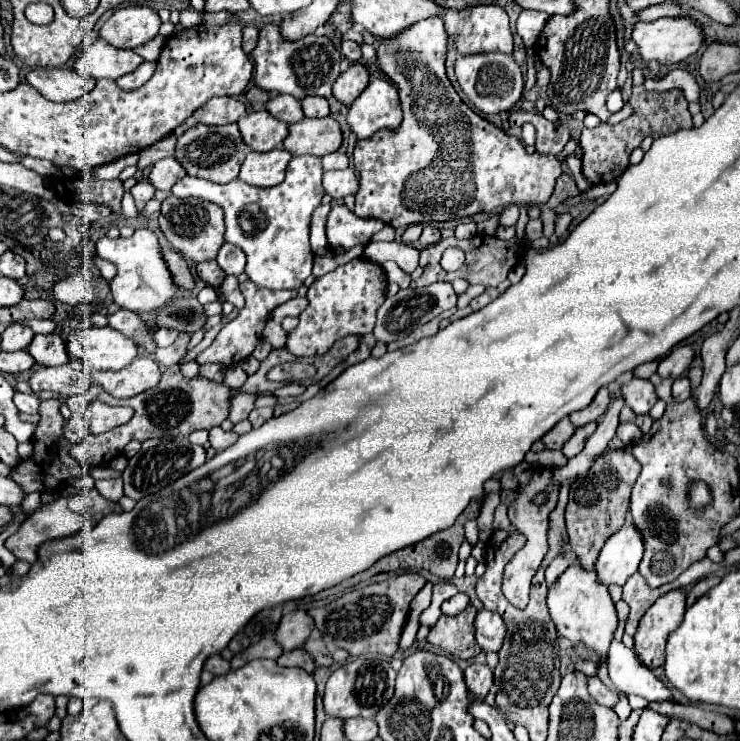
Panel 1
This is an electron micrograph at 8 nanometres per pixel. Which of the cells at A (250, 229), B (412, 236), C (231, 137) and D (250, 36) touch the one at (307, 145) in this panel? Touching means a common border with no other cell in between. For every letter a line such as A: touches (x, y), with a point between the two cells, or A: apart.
A: touches (307, 154)
B: apart
C: apart
D: apart

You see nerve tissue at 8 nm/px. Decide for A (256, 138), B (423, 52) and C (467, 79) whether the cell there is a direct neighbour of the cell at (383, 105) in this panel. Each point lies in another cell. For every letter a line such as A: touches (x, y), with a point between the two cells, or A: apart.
A: apart
B: touches (401, 110)
C: apart

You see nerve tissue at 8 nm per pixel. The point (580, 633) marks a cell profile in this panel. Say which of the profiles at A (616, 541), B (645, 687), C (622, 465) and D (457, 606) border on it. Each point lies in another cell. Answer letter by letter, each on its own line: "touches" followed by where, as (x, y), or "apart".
A: touches (597, 579)
B: touches (608, 647)
C: touches (583, 567)
D: apart

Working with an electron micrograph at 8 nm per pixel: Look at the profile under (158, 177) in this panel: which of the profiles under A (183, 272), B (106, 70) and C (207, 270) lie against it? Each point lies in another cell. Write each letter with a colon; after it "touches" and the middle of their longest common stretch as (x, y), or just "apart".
A: apart
B: apart
C: apart

